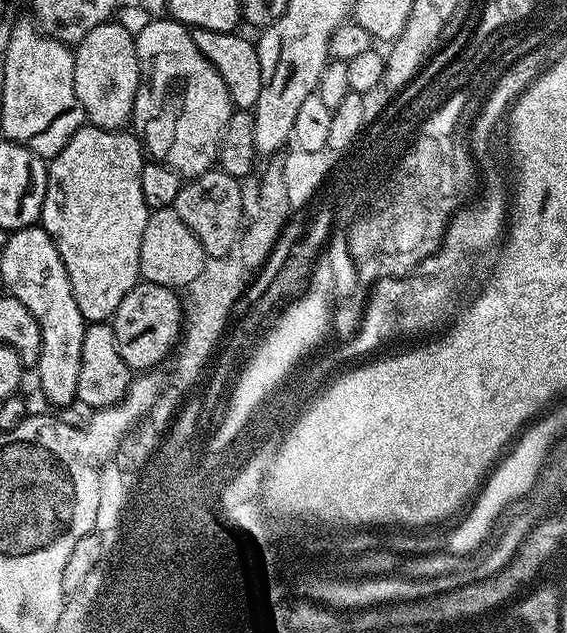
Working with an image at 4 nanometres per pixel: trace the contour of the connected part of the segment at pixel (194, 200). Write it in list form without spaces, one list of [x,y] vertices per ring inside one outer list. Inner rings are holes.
[[[213,167],[200,177],[185,180],[178,191],[178,199],[174,199],[170,206],[174,211],[178,211],[182,223],[186,223],[186,227],[194,231],[198,243],[202,243],[205,258],[227,257],[236,248],[232,233],[239,237],[242,228],[234,206],[246,196],[240,185],[241,182],[237,178],[219,167]]]

